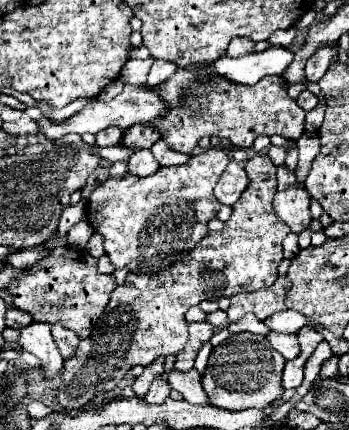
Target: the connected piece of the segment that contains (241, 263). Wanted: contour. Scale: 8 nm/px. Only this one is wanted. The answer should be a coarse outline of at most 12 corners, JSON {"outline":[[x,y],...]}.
{"outline":[[266,153],[218,233],[130,273],[64,363],[66,411],[180,353],[192,305],[270,287],[290,233]]}

